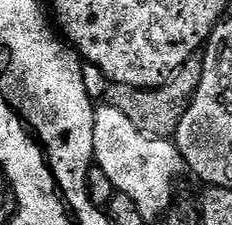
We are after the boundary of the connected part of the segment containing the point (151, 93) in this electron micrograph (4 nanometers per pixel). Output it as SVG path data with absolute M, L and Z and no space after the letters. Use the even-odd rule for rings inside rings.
M192 58L158 88L107 83L104 104L112 110L120 110L120 114L124 114L124 118L128 118L128 122L132 122L132 126L136 126L136 130L140 130L145 136L172 138L180 126L180 118L184 118L192 102L195 90L200 86L201 77L201 59Z

